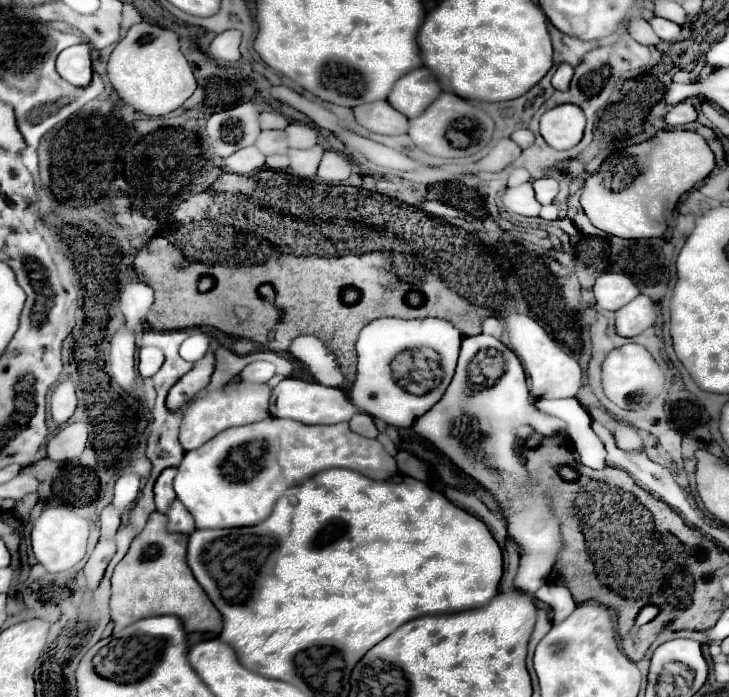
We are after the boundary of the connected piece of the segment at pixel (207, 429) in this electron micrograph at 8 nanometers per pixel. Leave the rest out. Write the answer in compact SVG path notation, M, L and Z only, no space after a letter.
M238 381L238 383L228 383L226 387L212 391L206 397L194 397L184 407L184 421L180 427L180 443L186 451L198 449L224 429L256 423L256 421L270 417L268 405L270 405L270 387L264 383L258 385L258 383Z

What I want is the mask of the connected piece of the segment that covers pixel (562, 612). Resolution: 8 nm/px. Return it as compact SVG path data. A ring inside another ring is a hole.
M554 585L554 587L556 587L556 611L554 611L552 623L554 623L554 619L564 621L564 619L576 609L576 603L574 603L574 599L570 597L568 587L564 587L564 585Z

